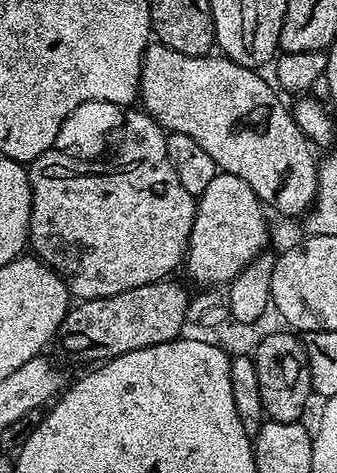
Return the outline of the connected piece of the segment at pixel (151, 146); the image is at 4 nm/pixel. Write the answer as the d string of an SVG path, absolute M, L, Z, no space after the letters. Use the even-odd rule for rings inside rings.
M137 109L129 110L118 131L120 144L116 147L112 159L101 158L93 161L91 158L77 157L75 154L53 149L44 155L39 155L28 167L28 180L32 186L32 212L30 213L30 225L28 226L28 242L35 258L43 259L49 267L56 270L62 277L62 281L68 286L68 294L73 300L101 299L102 297L114 297L118 293L126 293L126 289L138 289L138 285L147 283L159 283L167 280L168 275L176 266L185 262L188 253L188 242L196 216L197 196L186 193L178 181L178 173L174 173L174 165L170 165L170 157L166 157L166 141L168 135L160 124L149 117L147 111Z

